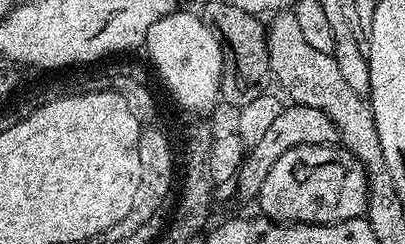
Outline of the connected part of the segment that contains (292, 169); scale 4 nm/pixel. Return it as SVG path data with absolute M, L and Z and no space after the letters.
M303 144L286 150L260 187L259 211L286 224L337 224L361 219L368 210L368 169L353 152L336 144Z

